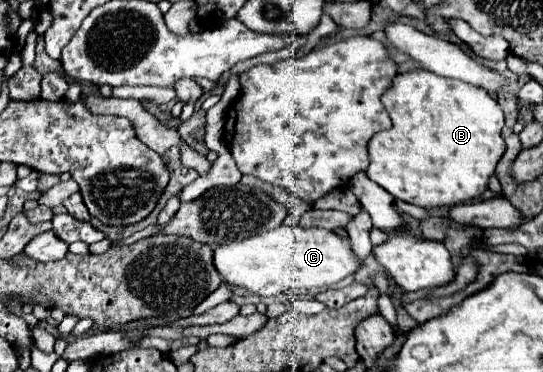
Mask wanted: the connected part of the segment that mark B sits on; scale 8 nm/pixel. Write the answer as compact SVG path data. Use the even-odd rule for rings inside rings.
M414 68L396 74L388 90L382 94L382 100L392 118L392 128L382 130L370 138L370 164L366 170L366 174L378 186L388 190L396 200L404 200L422 208L462 204L488 188L488 176L496 170L496 164L504 154L504 140L500 136L504 114L498 102L486 90L430 74L422 68Z

